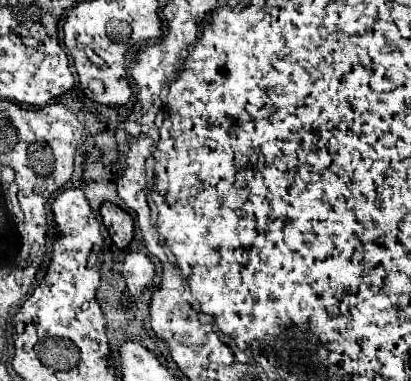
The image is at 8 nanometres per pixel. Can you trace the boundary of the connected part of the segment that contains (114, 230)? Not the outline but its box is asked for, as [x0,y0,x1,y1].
[100,202,134,250]

